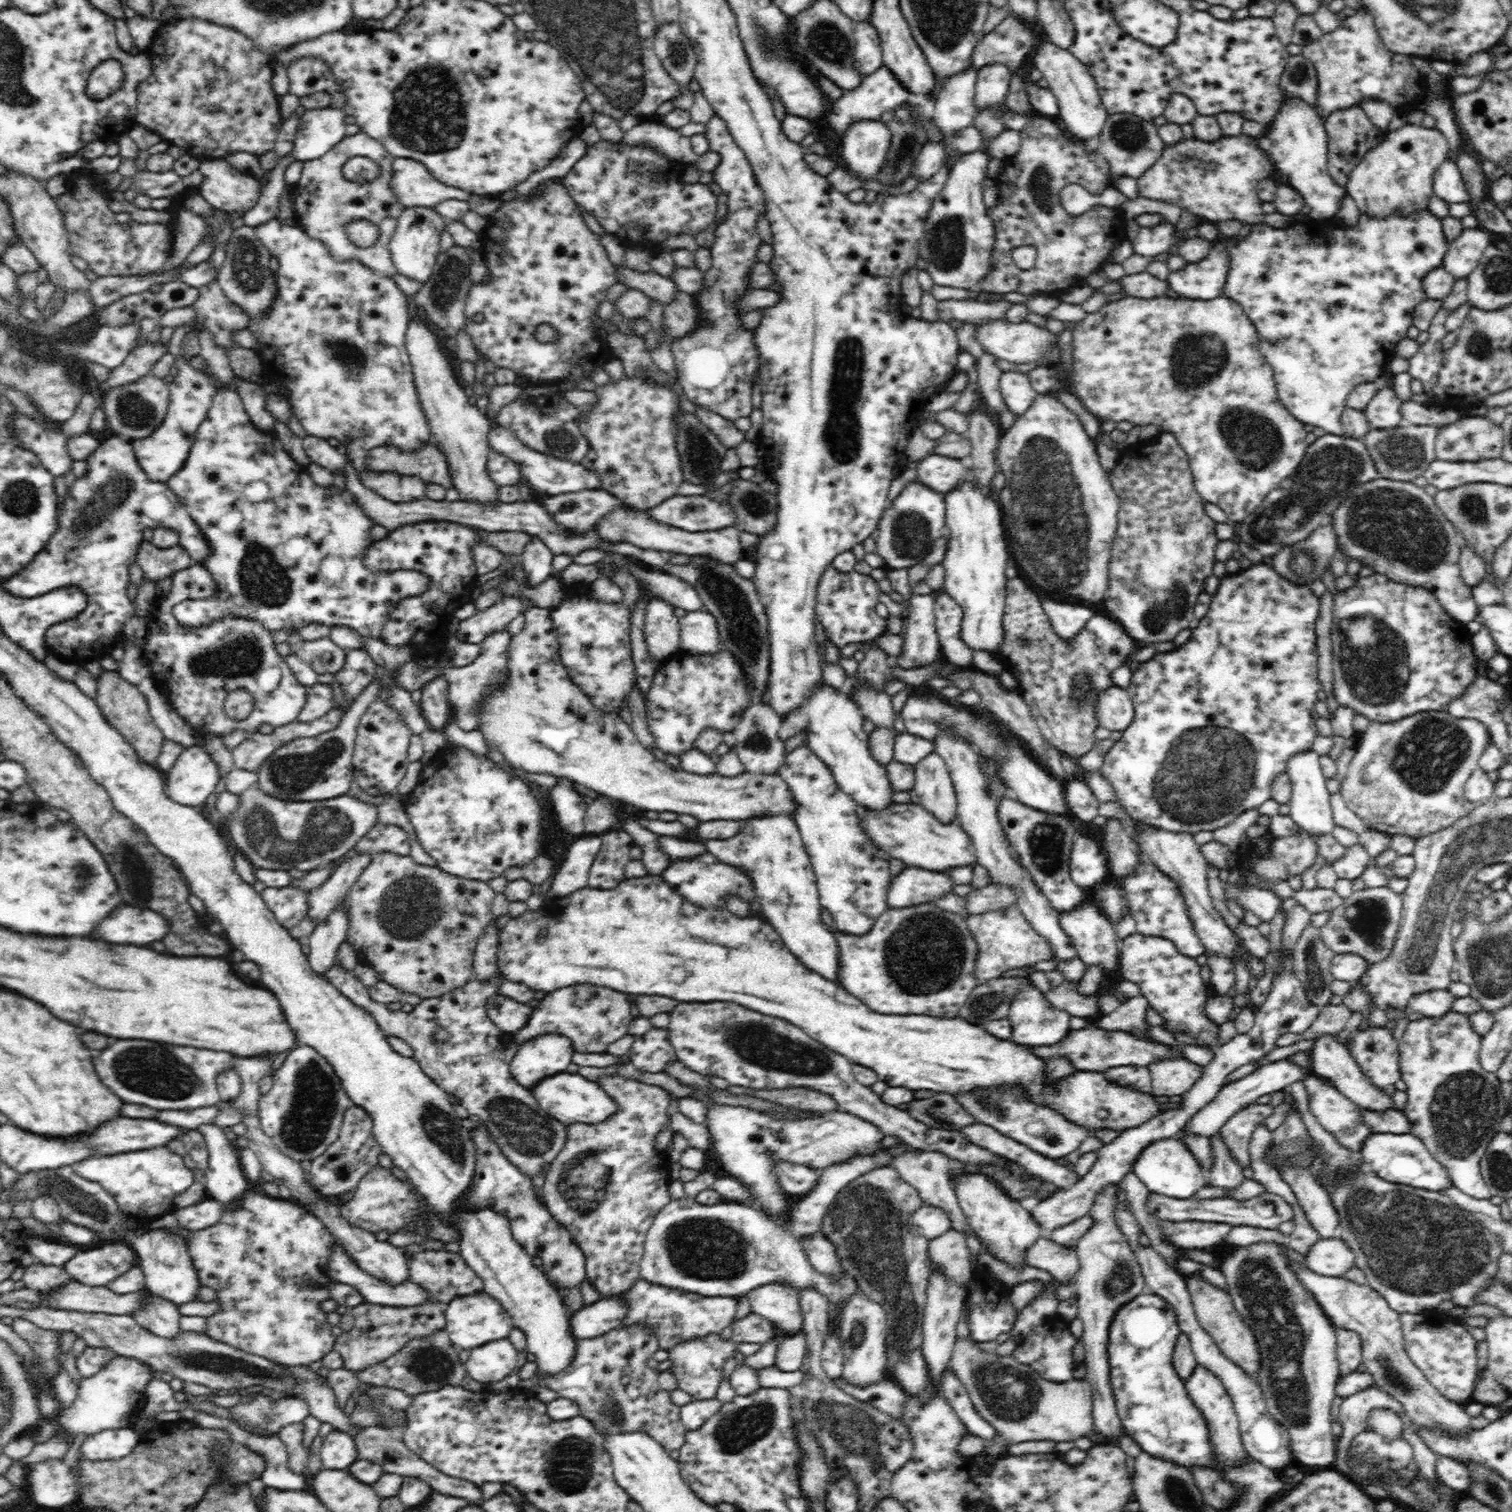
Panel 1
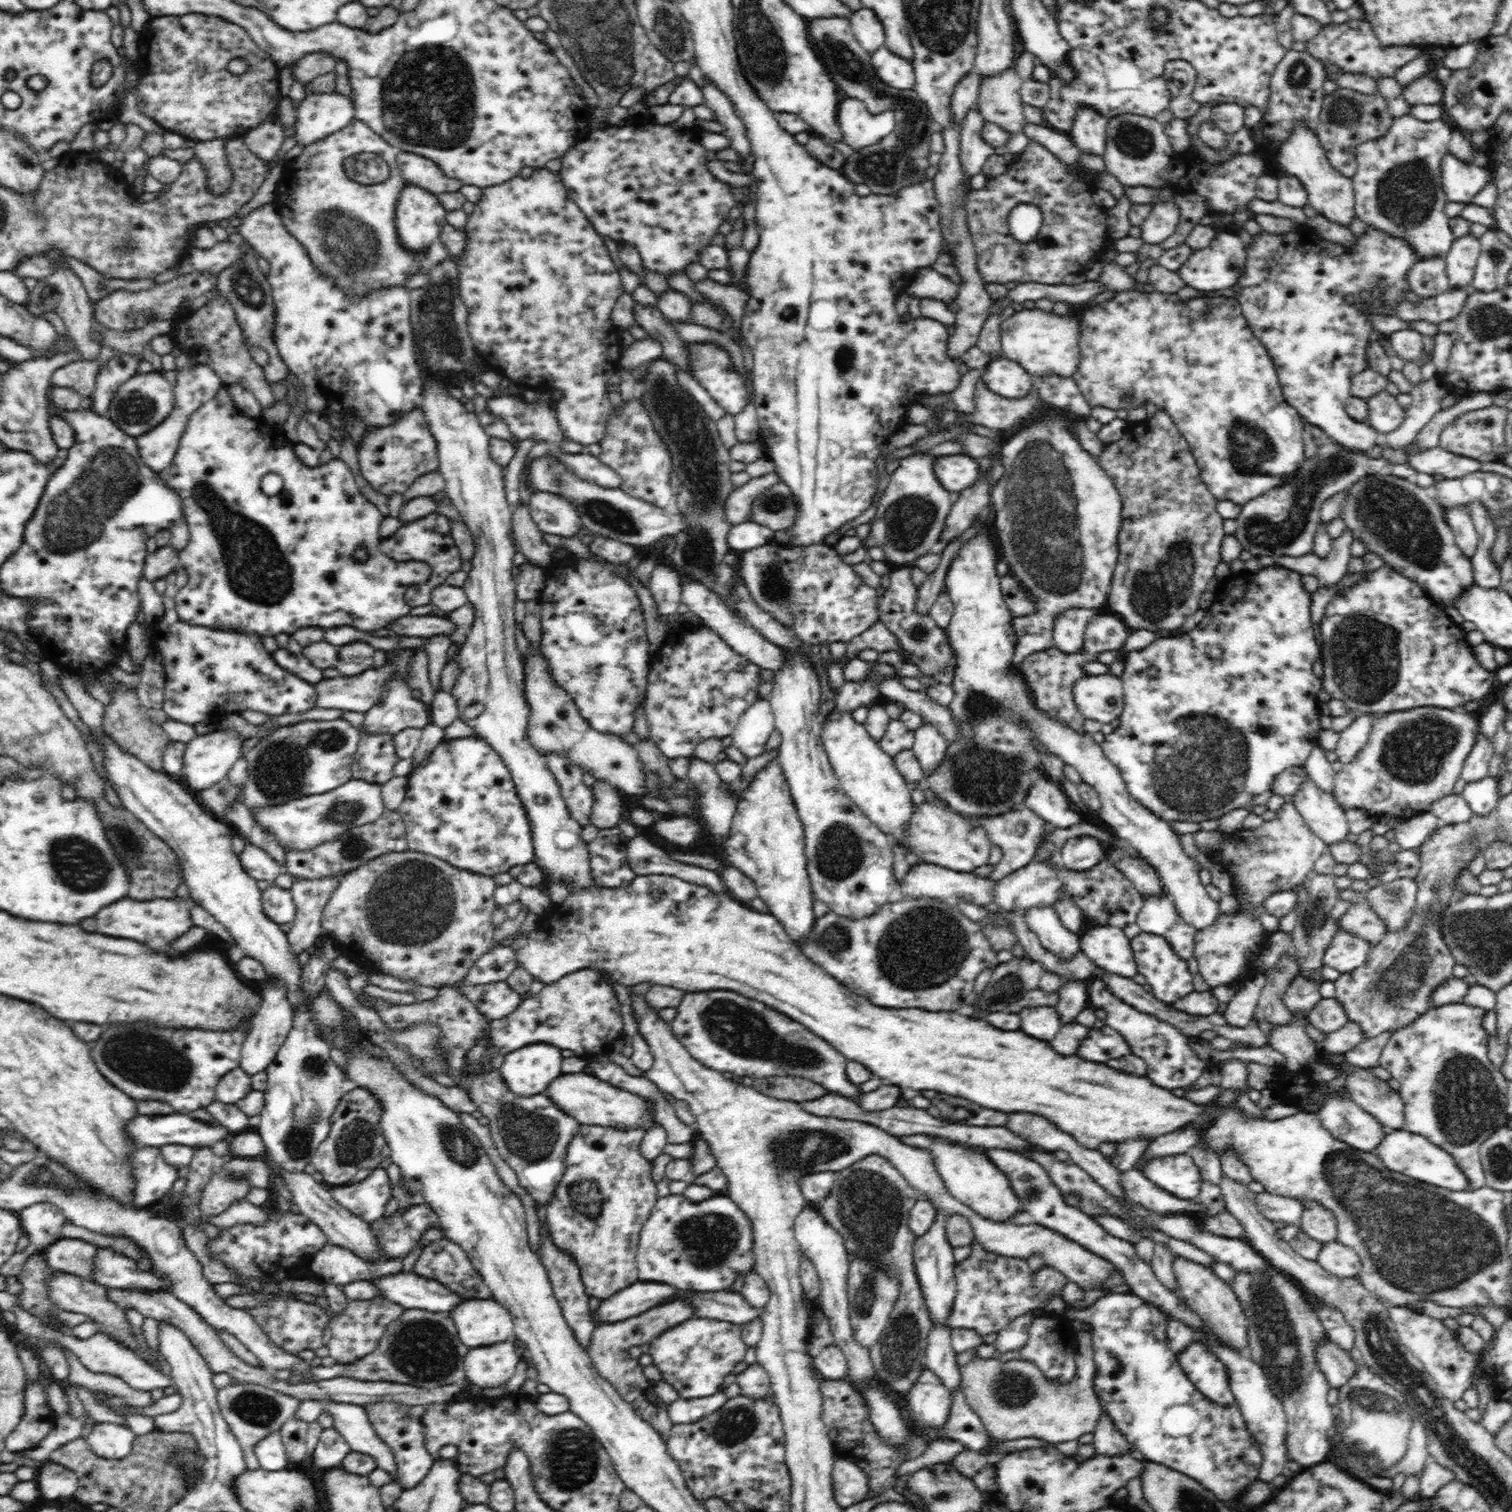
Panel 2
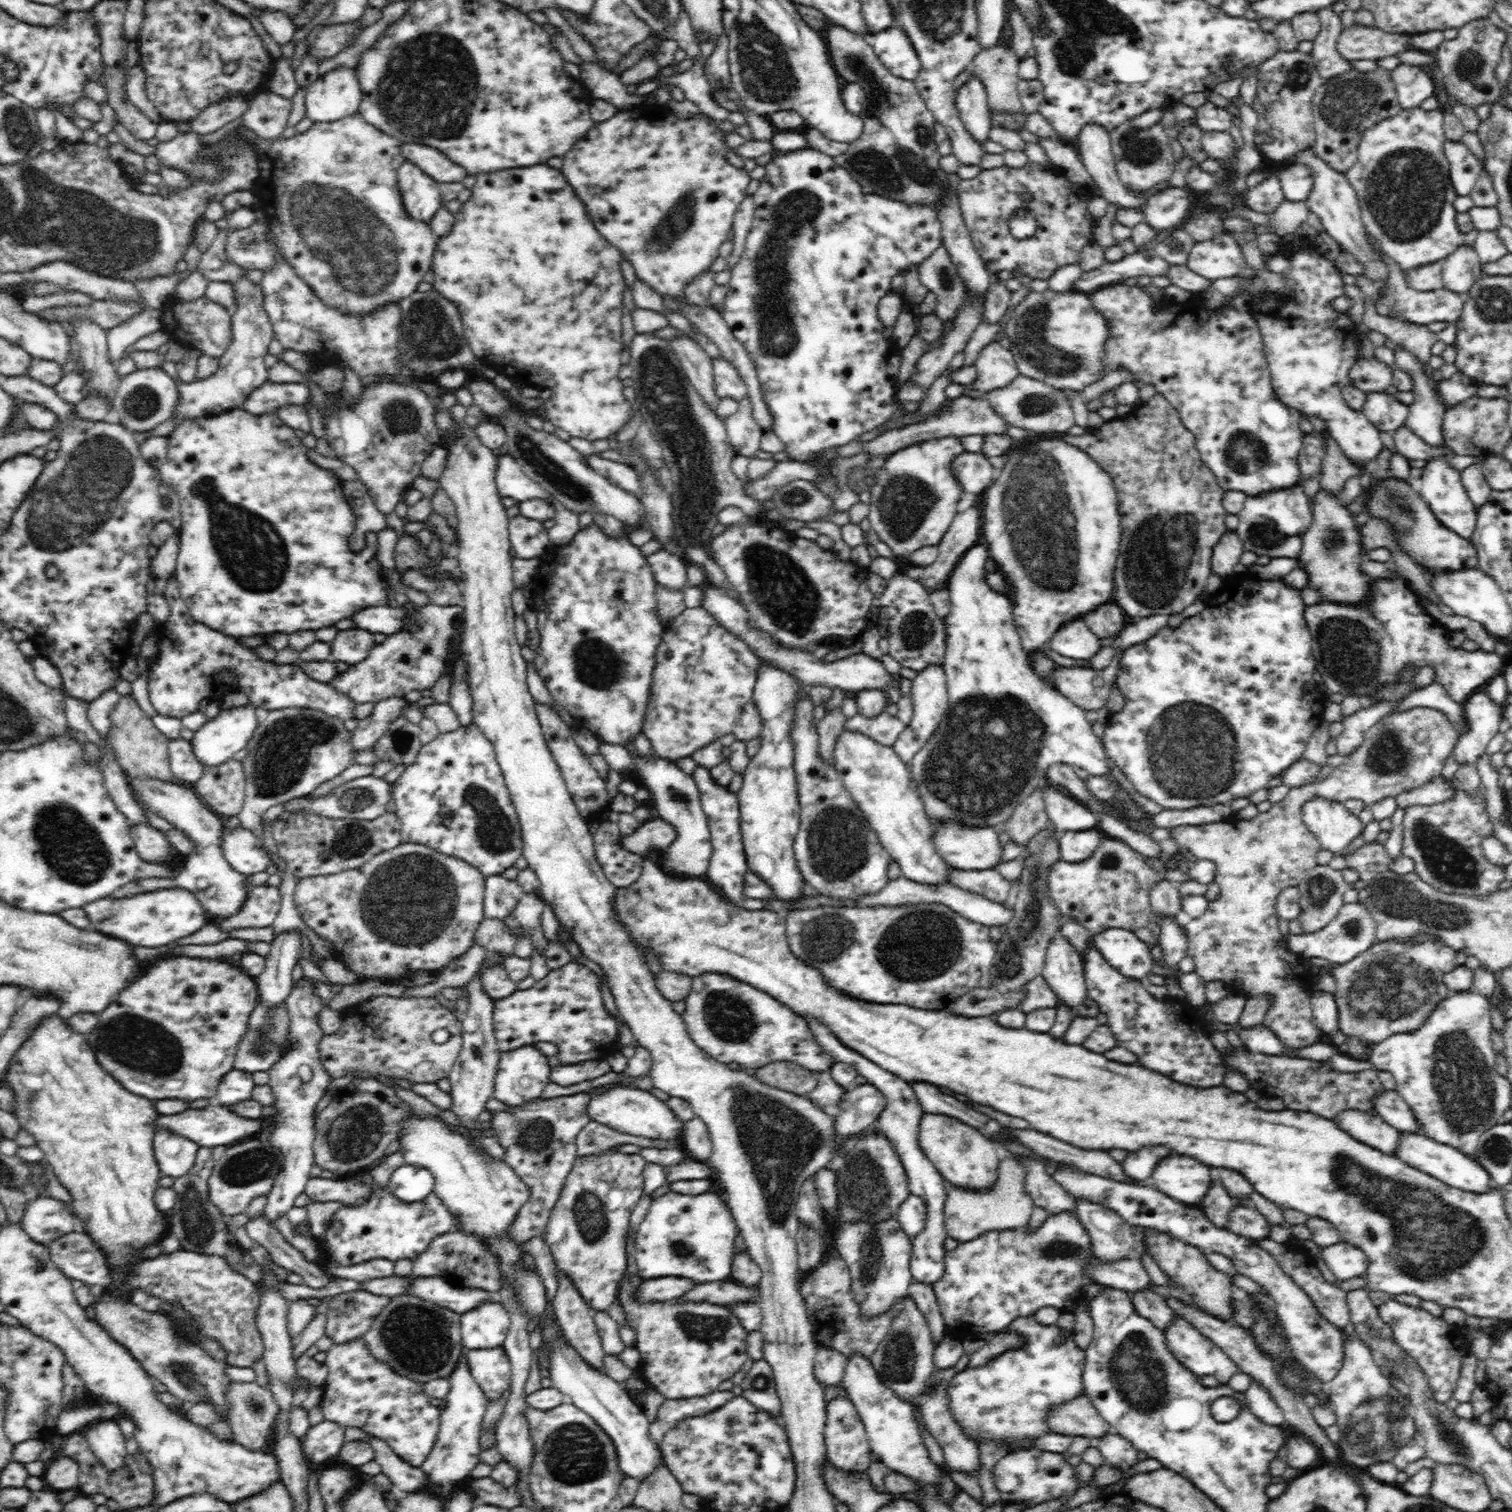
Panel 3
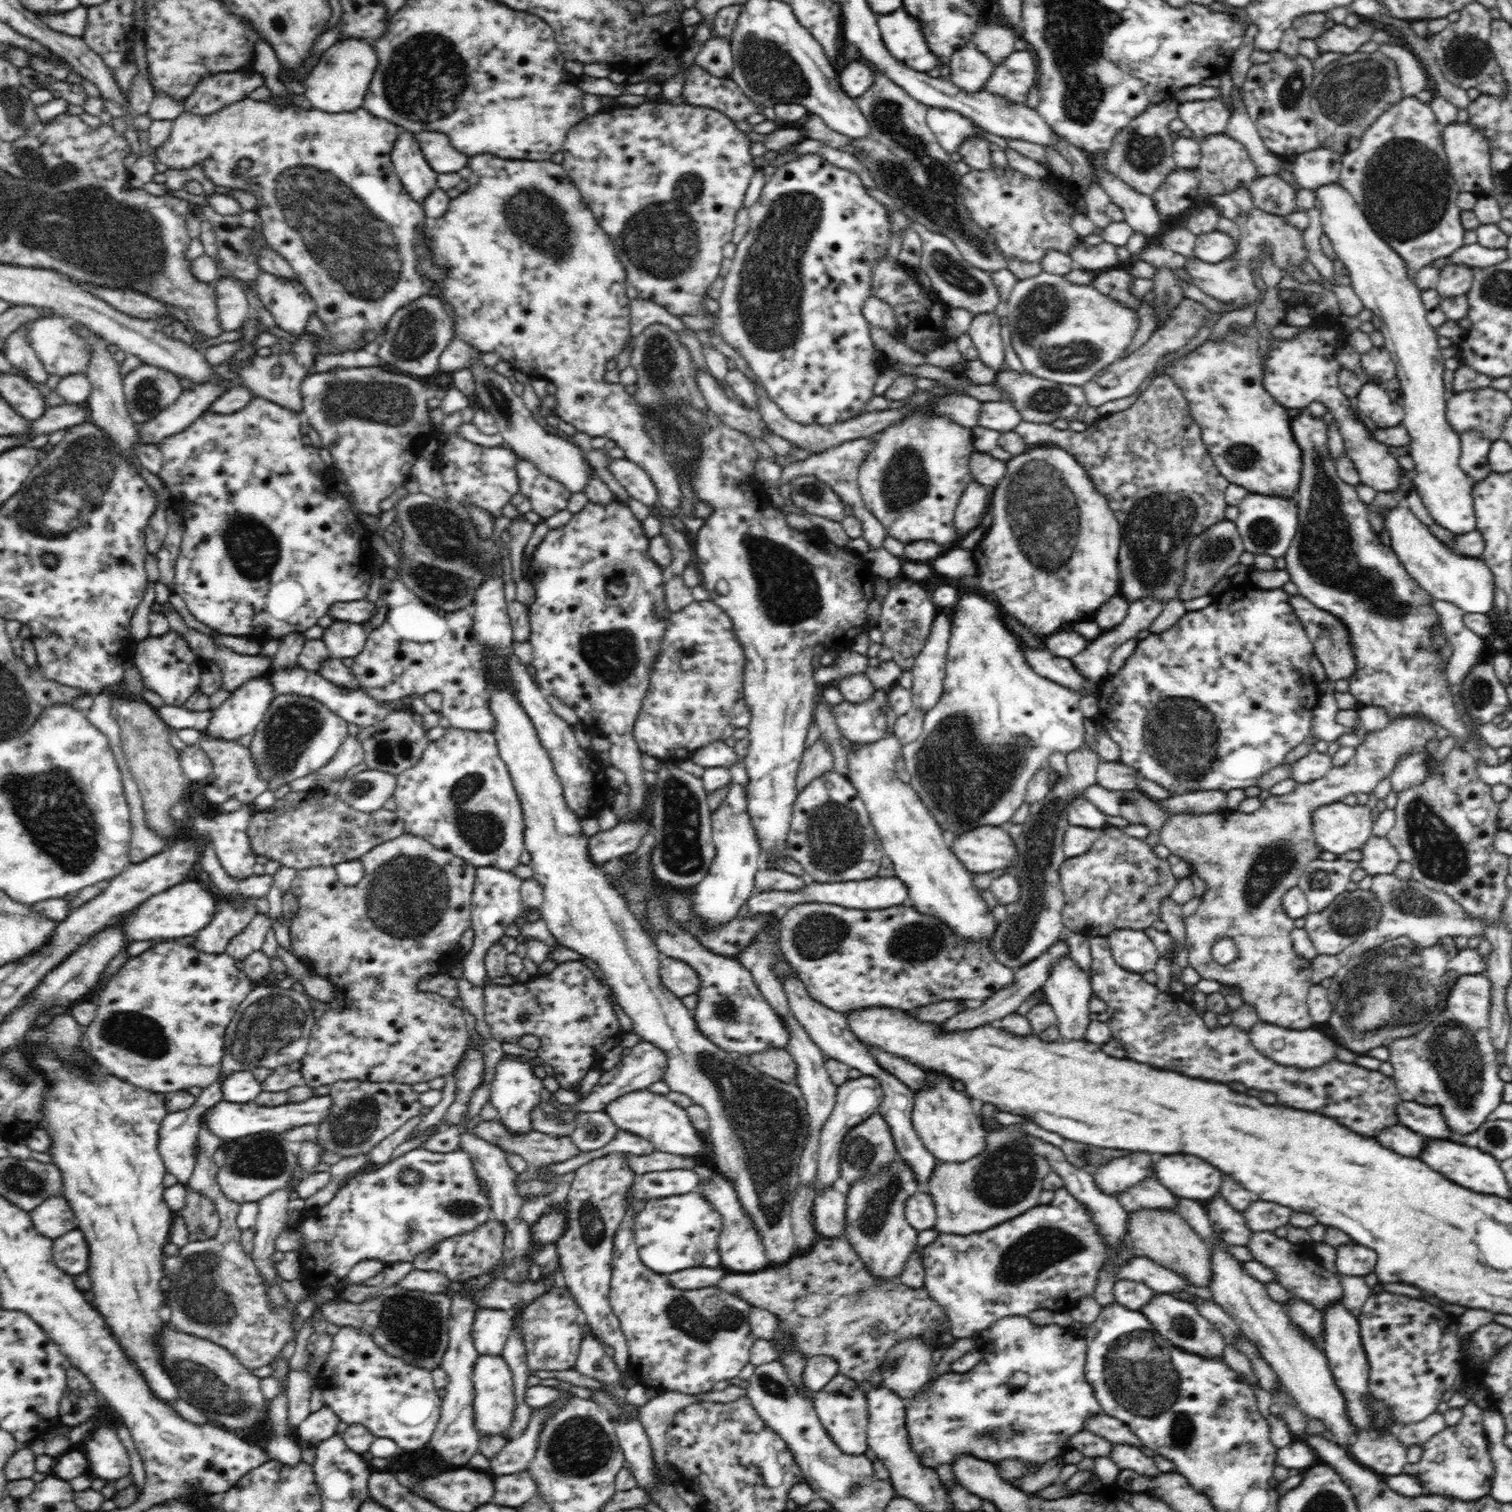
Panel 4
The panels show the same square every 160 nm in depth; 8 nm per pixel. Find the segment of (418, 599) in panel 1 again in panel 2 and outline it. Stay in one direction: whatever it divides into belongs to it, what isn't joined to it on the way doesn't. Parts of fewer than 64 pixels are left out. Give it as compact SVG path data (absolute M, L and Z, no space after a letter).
M432 513L401 526L390 538L382 540L380 547L390 558L398 562L420 561L428 563L432 568L432 576L425 582L425 588L428 588L428 590L434 590L436 586L442 586L452 572L458 572L462 568L463 558L452 538L452 525L445 515Z

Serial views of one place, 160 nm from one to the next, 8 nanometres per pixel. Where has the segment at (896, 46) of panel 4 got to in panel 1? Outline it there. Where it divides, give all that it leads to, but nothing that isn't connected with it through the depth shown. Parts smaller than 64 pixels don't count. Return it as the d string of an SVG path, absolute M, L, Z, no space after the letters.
M882 65L876 72L866 76L860 86L854 90L844 90L843 95L830 104L830 109L823 119L838 139L842 139L845 133L858 121L880 121L892 114L896 107L910 102L909 90L894 76L894 73Z

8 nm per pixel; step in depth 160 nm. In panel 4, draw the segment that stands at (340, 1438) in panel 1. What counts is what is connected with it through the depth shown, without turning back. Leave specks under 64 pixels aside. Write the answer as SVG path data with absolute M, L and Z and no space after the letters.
M322 1406L318 1410L311 1411L296 1428L301 1441L309 1442L316 1447L343 1429L343 1425L333 1410Z

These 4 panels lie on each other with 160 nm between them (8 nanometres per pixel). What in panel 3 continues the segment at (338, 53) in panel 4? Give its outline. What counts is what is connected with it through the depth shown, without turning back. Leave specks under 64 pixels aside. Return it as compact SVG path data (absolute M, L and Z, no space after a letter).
M357 67L334 68L305 90L305 114L314 122L336 122L359 112L363 93Z

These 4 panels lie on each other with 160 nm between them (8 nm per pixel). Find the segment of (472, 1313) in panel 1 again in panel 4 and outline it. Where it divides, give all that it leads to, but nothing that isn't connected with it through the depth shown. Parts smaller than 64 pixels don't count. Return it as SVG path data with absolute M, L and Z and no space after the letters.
M480 1308L473 1318L471 1335L479 1355L500 1356L513 1329L515 1309Z

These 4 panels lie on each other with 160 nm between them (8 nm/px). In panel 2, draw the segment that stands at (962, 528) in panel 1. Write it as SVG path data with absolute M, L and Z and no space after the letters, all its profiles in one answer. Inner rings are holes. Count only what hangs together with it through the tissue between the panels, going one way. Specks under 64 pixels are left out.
M982 523L976 527L976 533L974 533L974 536L971 536L967 541L964 541L961 544L961 547L958 549L958 552L956 553L945 578L945 592L948 593L948 597L950 597L950 601L952 601L955 607L954 615L952 616L952 620L950 620L950 625L945 631L949 639L950 647L953 651L953 659L955 664L955 674L952 675L950 684L954 689L954 698L947 707L950 709L950 713L952 713L952 719L956 719L956 721L958 721L958 727L961 728L961 738L958 741L948 745L944 760L936 766L936 770L934 770L930 776L926 776L926 784L928 785L928 788L930 788L933 793L937 794L941 801L944 802L950 810L954 810L954 812L961 814L968 820L978 817L1000 816L1001 814L1006 814L1006 812L1010 812L1024 805L1024 800L1028 794L1031 784L1038 777L1038 774L1042 772L1041 756L1039 752L1048 751L1048 754L1056 755L1057 757L1060 757L1065 764L1073 766L1080 773L1082 780L1086 784L1092 786L1092 788L1094 788L1094 790L1098 793L1099 799L1101 800L1101 807L1099 808L1099 816L1101 820L1105 822L1111 832L1128 842L1139 852L1143 860L1145 860L1149 865L1152 865L1152 868L1156 869L1158 879L1162 881L1162 887L1165 889L1166 894L1168 894L1168 896L1172 899L1172 904L1175 905L1176 910L1183 918L1183 921L1187 922L1189 925L1192 925L1196 930L1204 930L1204 928L1212 926L1212 924L1216 922L1216 918L1218 918L1222 912L1218 908L1218 903L1208 894L1206 886L1204 886L1204 884L1200 881L1200 865L1198 865L1198 861L1196 861L1196 859L1192 858L1185 851L1183 842L1179 839L1179 835L1174 831L1174 829L1172 829L1168 821L1156 816L1153 812L1150 812L1147 808L1144 808L1139 802L1136 802L1136 800L1132 798L1132 795L1128 792L1126 783L1124 782L1120 771L1116 768L1115 764L1112 764L1108 760L1108 757L1104 754L1101 744L1098 744L1096 740L1092 739L1092 734L1086 732L1076 733L1076 731L1072 730L1072 728L1067 726L1067 724L1057 722L1055 718L1049 716L1047 712L1040 710L1033 703L1033 700L1029 695L1029 688L1026 685L1026 681L1024 681L1024 676L1022 676L1020 670L1012 667L1012 658L1014 658L1013 652L1016 648L1017 637L1016 633L1014 633L1012 613L1010 613L1010 610L1008 609L1007 602L1004 601L1003 592L1001 591L1000 586L1000 579L996 573L996 564L999 560L1001 560L1000 552L998 552L998 548L996 548L996 544L997 542L995 538L992 538L990 528L986 527L986 525ZM1036 742L1041 744L1040 751L1036 751Z

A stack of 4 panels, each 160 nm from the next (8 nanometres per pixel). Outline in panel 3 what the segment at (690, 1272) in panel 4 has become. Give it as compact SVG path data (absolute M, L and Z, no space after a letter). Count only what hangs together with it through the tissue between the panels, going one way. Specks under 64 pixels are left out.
M662 1276L659 1279L643 1279L635 1292L641 1302L664 1302L683 1297L695 1284L681 1276Z

